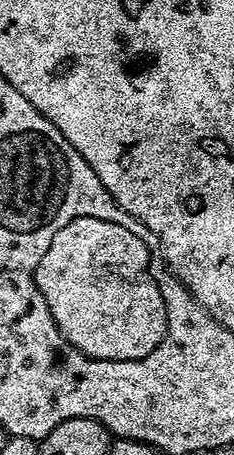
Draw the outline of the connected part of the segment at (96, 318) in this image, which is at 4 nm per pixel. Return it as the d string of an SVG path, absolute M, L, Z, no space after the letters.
M76 217L64 229L60 229L60 233L56 233L56 237L52 237L52 245L48 245L48 253L44 253L44 257L40 257L40 261L35 266L34 280L56 321L58 332L76 349L80 349L80 353L84 353L88 357L104 361L136 361L140 357L148 357L148 353L152 353L152 349L156 349L156 345L160 345L160 341L164 341L166 306L164 297L160 297L160 289L155 272L152 270L150 254L148 249L144 249L144 245L130 239L128 233L124 233L121 225L112 225L112 221L100 221L100 217Z

